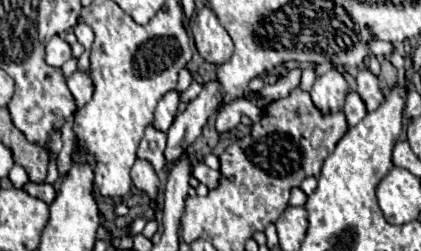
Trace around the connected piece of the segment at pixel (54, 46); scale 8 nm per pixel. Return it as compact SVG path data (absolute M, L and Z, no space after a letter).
M54 36L54 38L46 44L46 64L48 64L48 66L60 68L66 60L70 60L70 56L72 56L70 46L68 46L60 36Z

